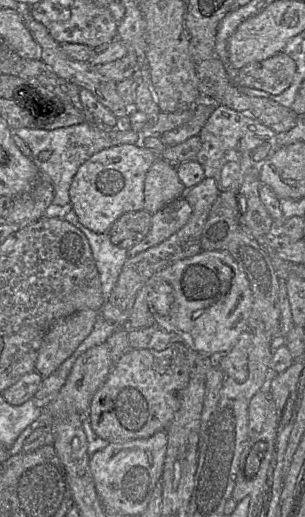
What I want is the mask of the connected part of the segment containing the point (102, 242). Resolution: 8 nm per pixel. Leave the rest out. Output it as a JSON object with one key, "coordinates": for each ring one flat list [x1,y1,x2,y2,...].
{"coordinates":[[74,211,68,212,63,218,79,228,87,237,99,272,104,301,106,301,129,257,127,249,114,245,108,233,95,233,85,227]]}

